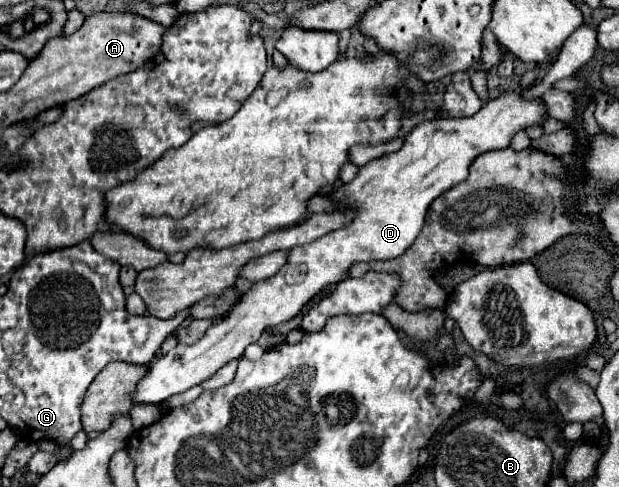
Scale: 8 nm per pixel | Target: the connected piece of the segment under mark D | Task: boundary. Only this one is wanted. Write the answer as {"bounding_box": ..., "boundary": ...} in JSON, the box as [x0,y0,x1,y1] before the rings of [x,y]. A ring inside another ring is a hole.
{"bounding_box":[133,92,545,406],"boundary":[[[505,92],[489,100],[471,118],[425,120],[415,126],[407,134],[407,140],[399,152],[371,160],[359,168],[357,176],[349,184],[341,184],[331,194],[335,202],[345,204],[337,210],[355,210],[355,218],[347,226],[331,230],[307,246],[289,250],[289,256],[285,252],[265,254],[263,258],[255,258],[255,262],[243,266],[243,274],[239,274],[239,278],[257,284],[243,292],[239,302],[223,318],[211,324],[199,342],[191,346],[177,344],[165,356],[151,362],[147,374],[135,386],[133,406],[161,404],[173,394],[181,394],[197,384],[203,384],[207,378],[211,378],[211,374],[215,374],[215,370],[231,360],[241,358],[245,348],[257,342],[263,332],[295,318],[311,298],[345,280],[355,262],[389,260],[401,256],[421,232],[429,204],[443,192],[463,182],[463,178],[467,178],[467,168],[479,154],[507,148],[511,136],[517,130],[539,124],[543,112],[545,106],[541,98],[527,102],[521,98],[521,92]]]}

